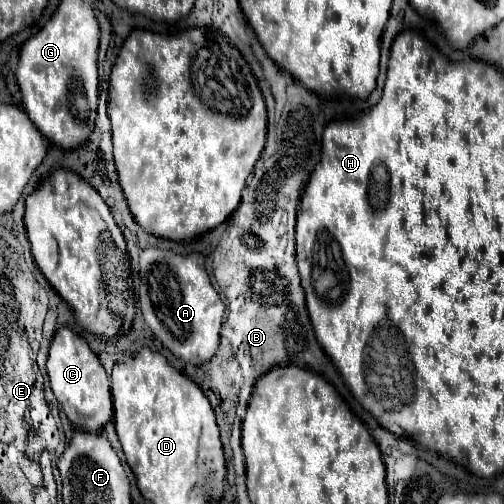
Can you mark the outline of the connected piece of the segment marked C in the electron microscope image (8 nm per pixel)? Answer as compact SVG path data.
M60 327L50 343L48 355L48 379L50 387L62 405L70 423L84 431L100 431L112 417L112 393L110 379L84 337L76 335L70 327Z

